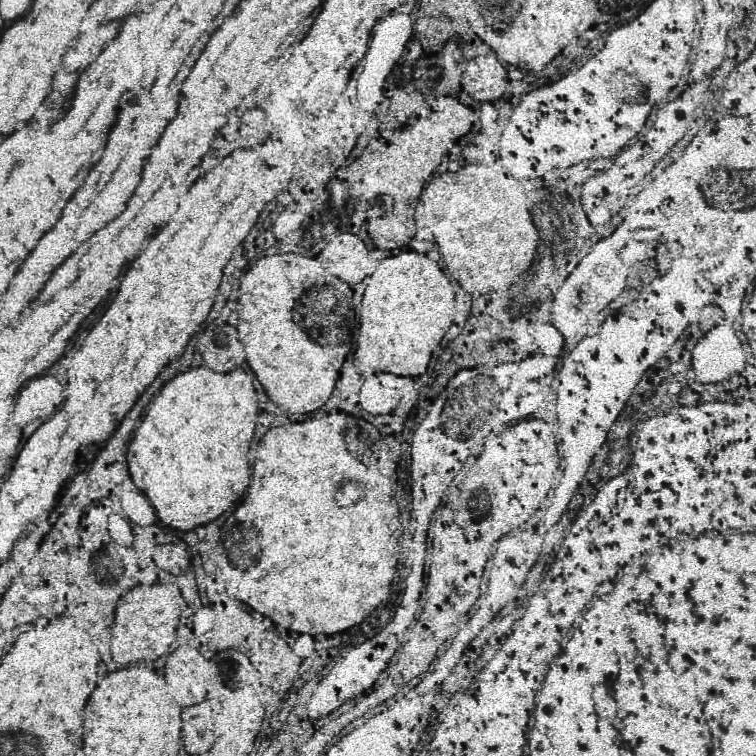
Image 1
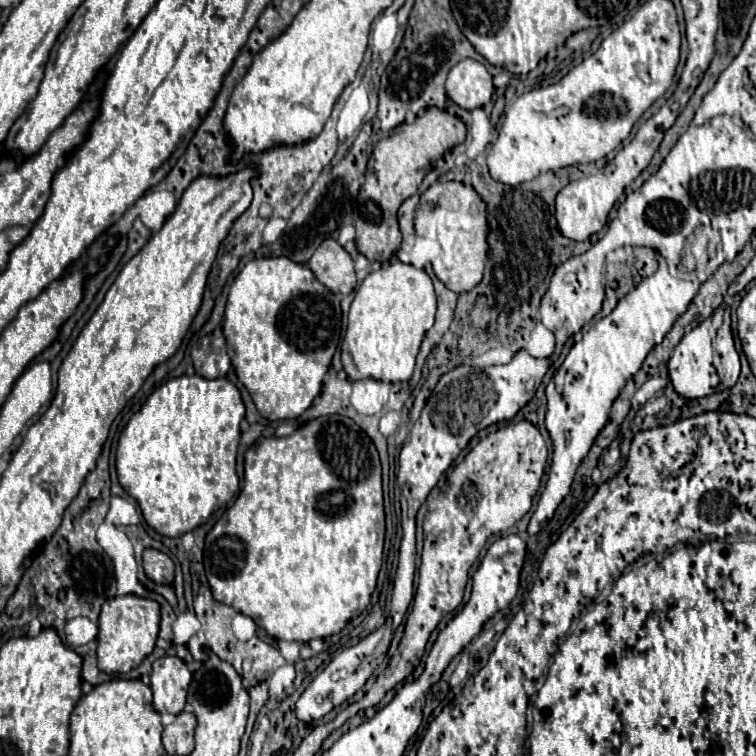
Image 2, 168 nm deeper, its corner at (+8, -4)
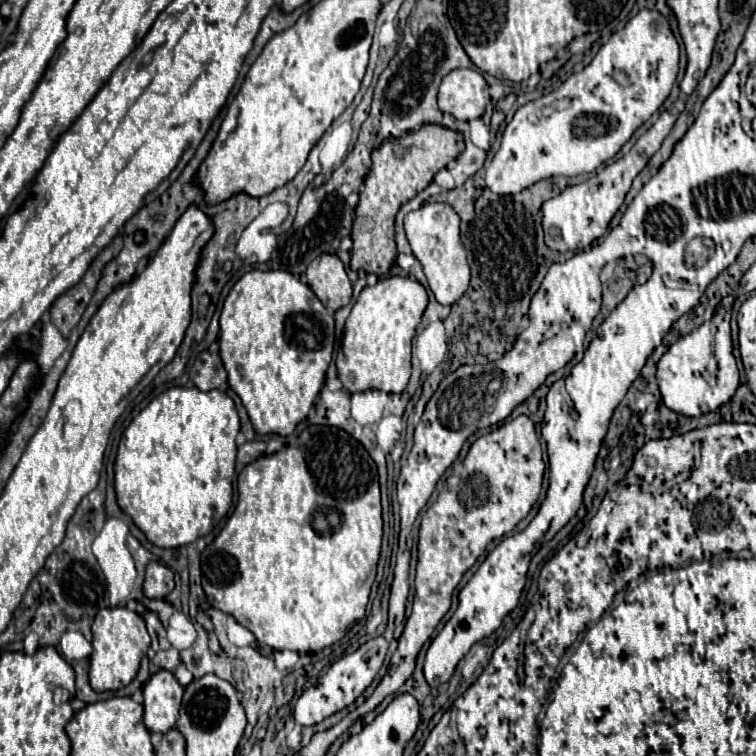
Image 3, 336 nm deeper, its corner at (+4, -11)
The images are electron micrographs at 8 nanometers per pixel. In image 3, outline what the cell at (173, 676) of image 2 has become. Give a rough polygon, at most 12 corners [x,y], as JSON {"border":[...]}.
{"border":[[159,669],[143,685],[143,723],[175,727],[183,687]]}

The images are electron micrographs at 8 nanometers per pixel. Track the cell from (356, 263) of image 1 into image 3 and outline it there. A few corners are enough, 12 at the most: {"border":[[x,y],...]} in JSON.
{"border":[[319,255],[307,285],[331,311],[351,299],[351,281],[337,255]]}

